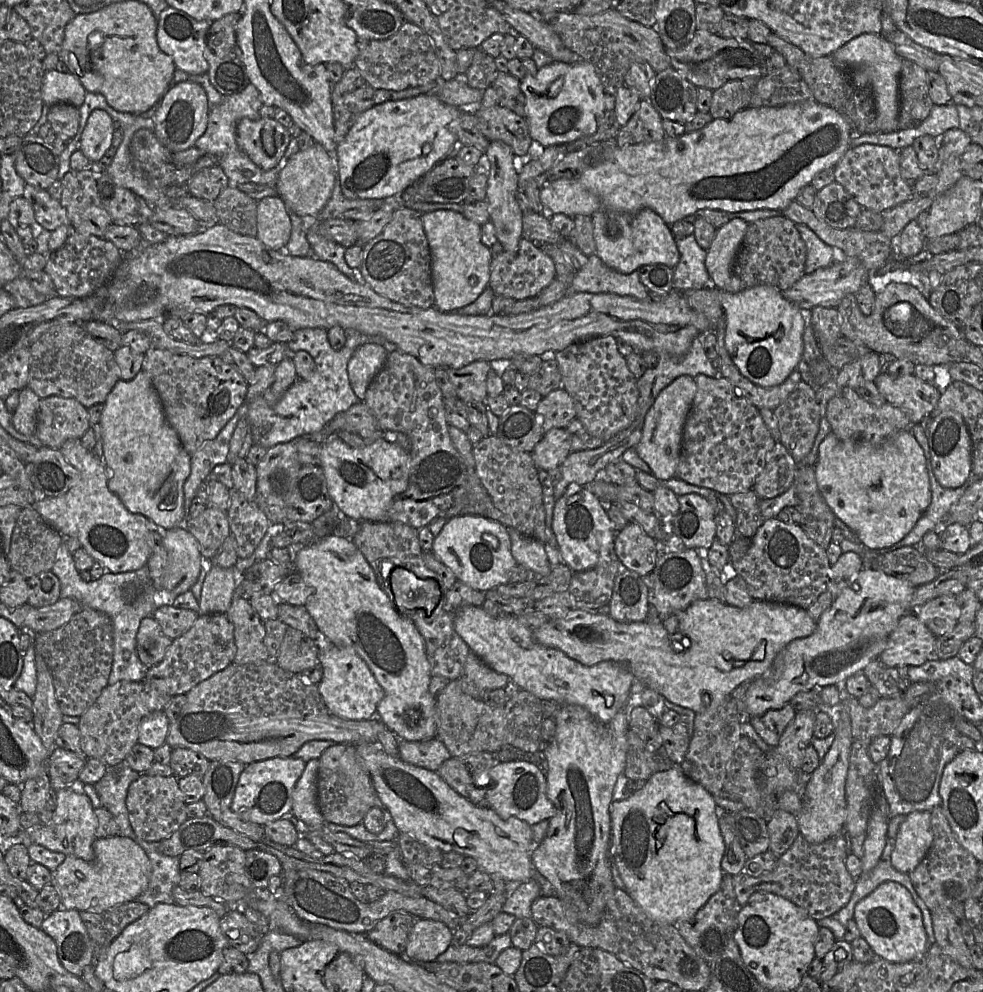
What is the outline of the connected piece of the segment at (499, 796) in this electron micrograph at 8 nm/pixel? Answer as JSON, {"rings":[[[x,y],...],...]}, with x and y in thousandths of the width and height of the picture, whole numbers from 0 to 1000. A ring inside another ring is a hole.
{"rings":[[[525,765],[506,768],[498,774],[501,793],[493,804],[498,815],[511,826],[525,824],[541,833],[551,827],[558,827],[566,821],[566,815],[556,803],[556,786],[554,779],[542,768]]]}

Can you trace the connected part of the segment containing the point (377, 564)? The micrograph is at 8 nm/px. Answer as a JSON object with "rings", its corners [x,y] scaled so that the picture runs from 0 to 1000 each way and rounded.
{"rings":[[[368,525],[365,528],[362,538],[359,540],[358,545],[378,572],[384,588],[395,601],[398,610],[401,613],[404,611],[408,615],[408,618],[410,618],[411,621],[416,623],[421,628],[421,625],[419,621],[417,621],[416,617],[431,617],[431,614],[414,614],[411,612],[406,612],[398,594],[397,577],[401,571],[406,571],[419,577],[427,584],[442,584],[445,586],[445,579],[432,570],[429,563],[430,554],[426,547],[425,534],[406,526]]]}

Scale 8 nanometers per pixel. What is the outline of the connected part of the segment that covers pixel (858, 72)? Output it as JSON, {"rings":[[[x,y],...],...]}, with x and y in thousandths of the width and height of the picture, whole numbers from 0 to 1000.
{"rings":[[[876,34],[846,54],[847,59],[858,68],[868,71],[866,82],[872,88],[883,90],[892,111],[894,130],[907,132],[914,129],[915,77],[919,59],[910,52],[909,44],[897,34]]]}

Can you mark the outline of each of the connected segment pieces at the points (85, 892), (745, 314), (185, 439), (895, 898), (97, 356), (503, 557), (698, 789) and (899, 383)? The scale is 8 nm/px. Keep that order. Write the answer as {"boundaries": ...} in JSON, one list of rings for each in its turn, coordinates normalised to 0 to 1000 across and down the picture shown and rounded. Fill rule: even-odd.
{"boundaries":[[[[122,842],[98,845],[95,849],[95,858],[94,868],[68,862],[54,879],[53,891],[61,902],[62,915],[101,920],[136,908],[150,896],[154,870],[137,847]]],[[[772,287],[752,295],[733,294],[739,351],[755,378],[775,390],[796,386],[817,360],[819,323],[815,313],[791,291]]],[[[154,351],[146,357],[144,373],[154,379],[169,421],[193,459],[209,445],[219,443],[250,403],[249,381],[223,359],[197,361]]],[[[898,889],[874,908],[869,917],[869,926],[877,945],[892,965],[908,971],[921,971],[938,967],[944,959],[938,919],[925,897],[914,889]]],[[[52,324],[51,329],[31,349],[32,363],[28,390],[41,401],[74,401],[86,411],[106,407],[122,382],[116,356],[100,346],[82,326]]],[[[466,519],[456,523],[450,535],[442,541],[440,555],[467,586],[487,596],[505,594],[518,587],[519,577],[527,569],[520,556],[517,531],[487,519]]],[[[692,771],[663,781],[657,787],[656,791],[641,803],[623,807],[621,813],[621,826],[623,831],[622,849],[620,853],[621,868],[623,867],[627,871],[629,879],[636,891],[636,898],[663,926],[679,931],[688,931],[690,928],[702,926],[731,896],[736,885],[733,867],[738,858],[738,850],[731,833],[731,818],[732,816],[725,801],[712,790],[702,786],[695,779]]],[[[897,375],[889,386],[902,405],[919,414],[927,427],[934,427],[945,418],[958,399],[949,386],[931,378],[909,380]]]]}

